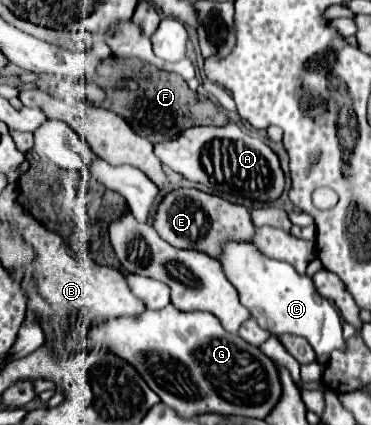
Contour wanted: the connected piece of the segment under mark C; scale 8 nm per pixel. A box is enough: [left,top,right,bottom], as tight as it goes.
[217,242,345,354]

